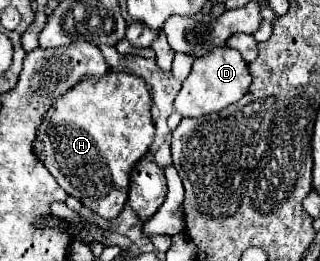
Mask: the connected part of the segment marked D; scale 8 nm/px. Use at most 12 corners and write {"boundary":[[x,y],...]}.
{"boundary":[[229,46],[193,62],[175,112],[199,118],[241,100],[247,62]]}

